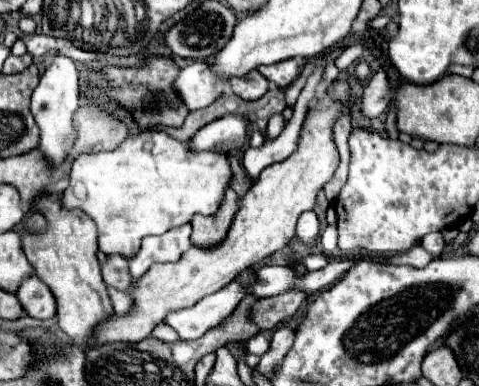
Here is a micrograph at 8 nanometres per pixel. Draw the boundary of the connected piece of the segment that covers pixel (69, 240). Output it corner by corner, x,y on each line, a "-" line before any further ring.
38,199
38,203
32,203
28,207
28,211
32,211
34,207
42,207
42,215
46,215
46,223
50,223
50,227
46,229
46,235
20,235
22,249
24,249
26,257
28,257
28,261
32,263
32,267
36,269
36,275
50,287
50,291
56,297
56,303
58,303
58,327
64,333
68,333
78,347
86,347
94,327
100,321
104,321
106,317
112,315
112,303
108,299
106,283
104,283
104,279
100,275
100,263
96,259
96,249
98,247
96,247
94,221
88,215
82,215
80,211
64,209
60,205
60,199

